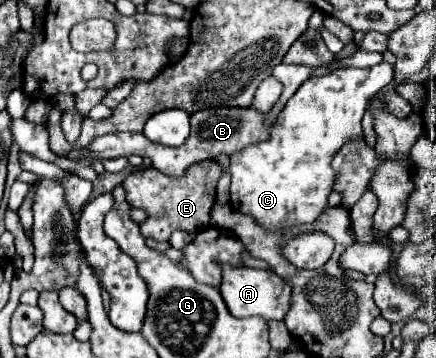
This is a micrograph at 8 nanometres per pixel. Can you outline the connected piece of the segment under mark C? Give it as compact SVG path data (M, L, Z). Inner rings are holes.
M381 62L371 68L341 68L321 78L305 80L299 90L287 100L277 122L269 130L269 138L247 146L231 154L229 171L231 174L231 200L233 208L241 214L253 216L253 220L267 230L283 230L299 224L313 224L321 212L327 208L327 198L333 192L335 170L331 168L333 156L349 140L363 140L361 118L365 114L367 100L375 96L393 80L393 66Z

